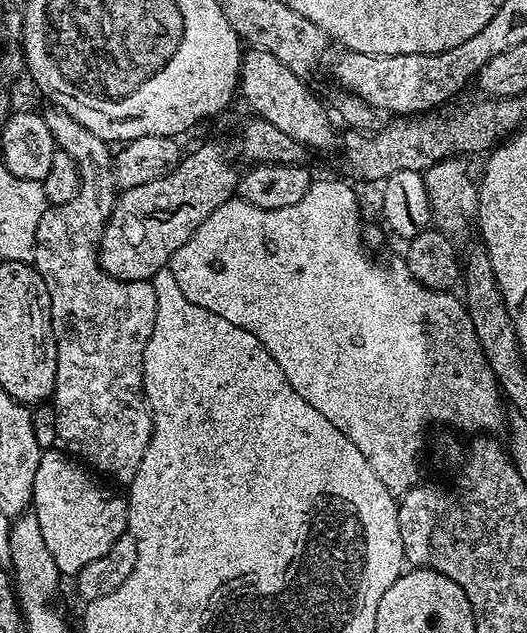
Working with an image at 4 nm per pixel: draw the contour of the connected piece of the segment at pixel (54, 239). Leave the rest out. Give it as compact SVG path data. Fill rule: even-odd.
M46 106L41 109L41 113L44 122L48 122L48 130L52 130L55 145L70 155L80 174L80 186L72 202L47 207L40 218L40 226L36 226L32 261L40 278L44 278L48 286L52 330L58 347L52 397L58 439L63 445L66 443L64 448L69 455L89 466L95 473L103 477L111 476L119 480L122 486L129 486L136 478L136 470L140 470L144 450L148 450L154 429L150 405L146 403L146 391L142 388L142 363L148 338L152 338L152 326L156 326L156 290L148 280L112 278L98 264L98 240L102 236L106 219L112 214L116 199L111 145L96 138L88 126L80 126L80 122L76 122L76 118L69 116L62 108Z

